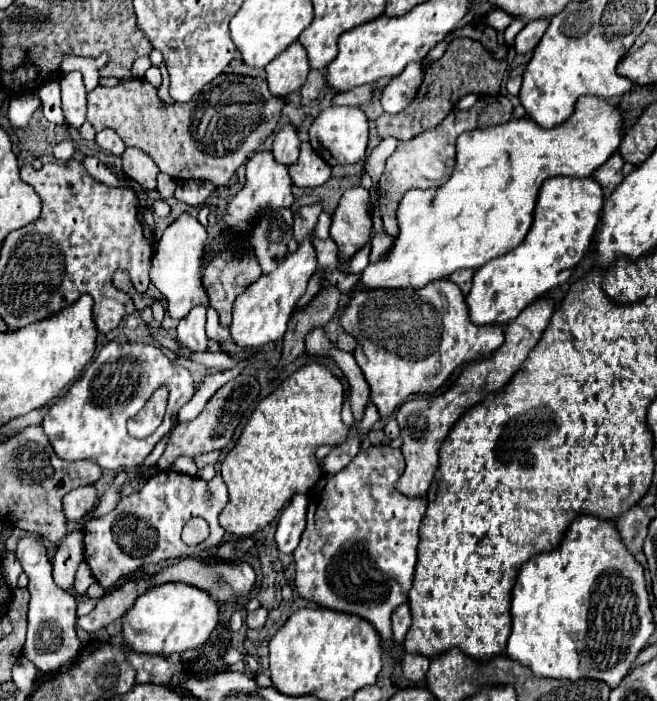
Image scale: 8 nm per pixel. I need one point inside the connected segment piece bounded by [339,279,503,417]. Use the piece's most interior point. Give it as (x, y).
(399, 349)

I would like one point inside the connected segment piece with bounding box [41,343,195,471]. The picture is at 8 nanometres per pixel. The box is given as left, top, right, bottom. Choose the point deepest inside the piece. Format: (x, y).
(89, 422)

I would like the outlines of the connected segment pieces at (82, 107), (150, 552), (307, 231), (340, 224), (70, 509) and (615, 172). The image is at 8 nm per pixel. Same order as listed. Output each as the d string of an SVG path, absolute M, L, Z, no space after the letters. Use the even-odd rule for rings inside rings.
M79 71L65 73L61 79L61 99L63 99L63 115L69 127L79 129L85 123L87 111L87 93L83 87L83 77Z
M171 469L161 471L141 489L125 495L111 513L85 523L85 561L89 563L97 583L111 589L121 577L135 573L143 565L197 555L223 541L225 529L219 525L217 517L227 501L229 495L221 475L215 475L207 483L201 477L175 473ZM207 493L211 493L211 499L205 497ZM191 517L205 517L211 529L207 541L197 547L189 547L181 541L181 529Z
M315 203L315 205L307 205L307 207L301 207L295 215L295 225L293 225L293 231L295 231L295 241L301 243L303 239L311 237L313 229L315 229L315 223L317 223L317 217L319 213L323 211L323 205L321 203Z
M353 187L341 197L331 225L331 239L339 247L339 261L349 261L369 239L371 195L363 187Z
M93 485L77 487L63 499L65 517L69 521L79 521L85 517L85 513L89 513L95 507L95 503L97 503L97 491Z
M613 153L613 155L593 173L593 177L601 183L601 187L607 187L607 189L613 191L613 189L621 183L621 179L623 179L621 167L623 167L623 157L621 157L619 153Z

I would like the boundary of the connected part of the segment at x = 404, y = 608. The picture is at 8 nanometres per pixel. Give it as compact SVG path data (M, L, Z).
M399 605L399 609L395 609L393 613L393 639L395 643L403 643L405 639L405 633L409 631L409 625L411 625L411 611L409 611L409 605Z

